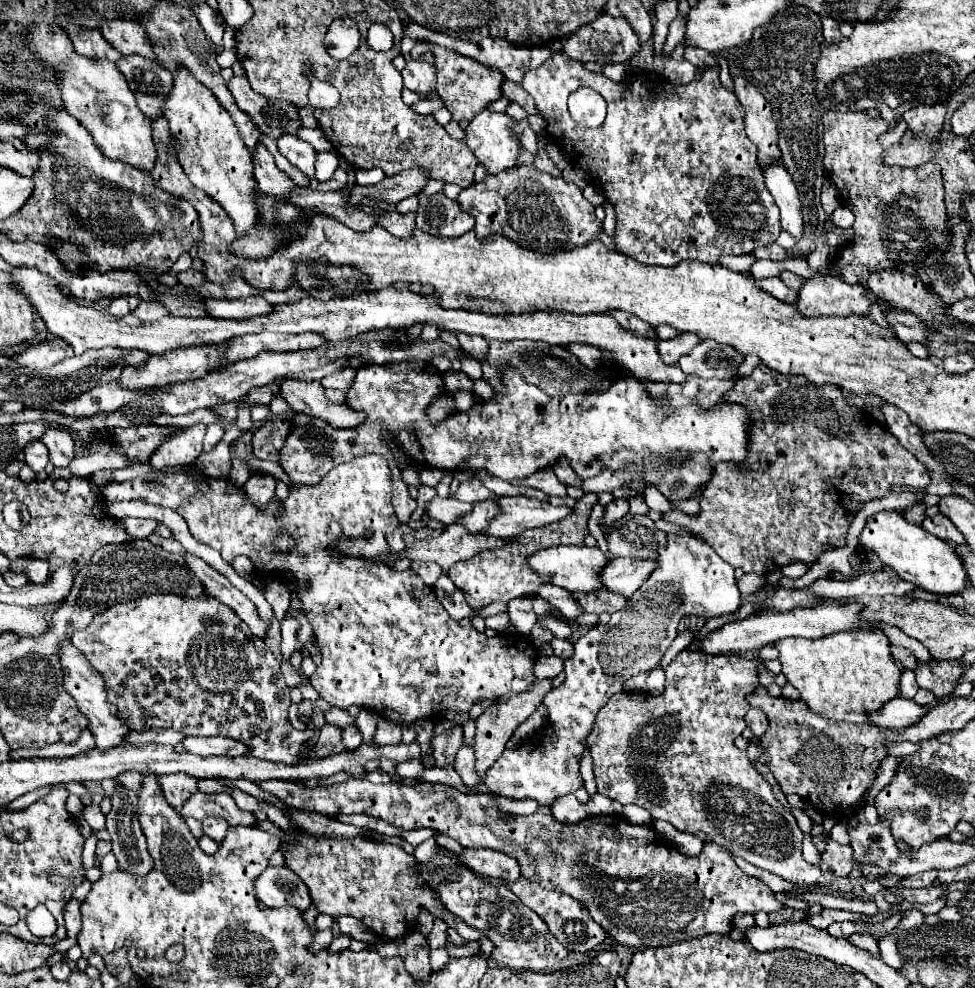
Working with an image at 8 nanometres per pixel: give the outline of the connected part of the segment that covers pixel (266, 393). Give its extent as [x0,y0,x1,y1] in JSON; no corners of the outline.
[244,379,278,405]

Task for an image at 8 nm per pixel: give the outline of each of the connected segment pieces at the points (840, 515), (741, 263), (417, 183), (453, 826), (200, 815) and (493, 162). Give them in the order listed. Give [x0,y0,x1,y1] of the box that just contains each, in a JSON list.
[[662,363,930,575],[720,255,758,271],[350,167,430,207],[260,779,786,947],[180,791,254,825],[464,109,520,173]]

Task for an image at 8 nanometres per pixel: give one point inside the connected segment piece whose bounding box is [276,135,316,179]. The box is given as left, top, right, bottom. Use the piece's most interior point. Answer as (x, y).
(299, 153)

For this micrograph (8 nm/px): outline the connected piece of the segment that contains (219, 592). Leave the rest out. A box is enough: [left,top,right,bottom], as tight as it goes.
[184,553,270,637]

